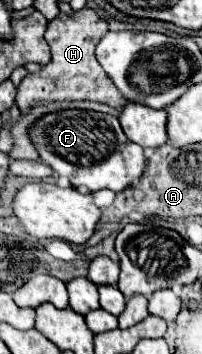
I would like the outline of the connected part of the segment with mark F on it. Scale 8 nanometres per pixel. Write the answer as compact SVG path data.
M80 109L46 113L30 125L28 135L42 163L50 165L56 175L68 177L72 187L88 193L100 189L112 189L118 193L144 173L146 159L142 147L128 141L118 119L108 113L88 113Z

